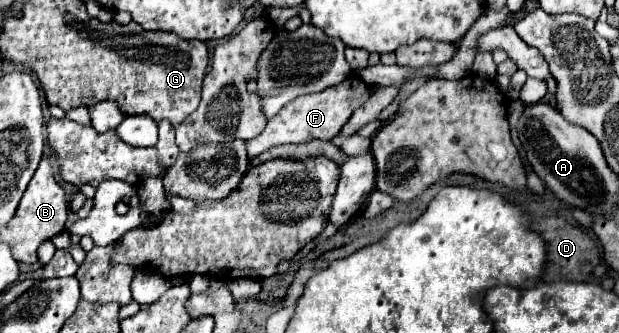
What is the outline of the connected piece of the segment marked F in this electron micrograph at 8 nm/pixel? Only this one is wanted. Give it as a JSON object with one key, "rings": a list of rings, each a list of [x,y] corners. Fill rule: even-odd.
{"rings":[[[352,76],[328,90],[322,90],[320,94],[294,98],[292,102],[288,102],[288,106],[284,106],[284,110],[280,110],[280,114],[276,114],[276,118],[268,120],[260,136],[246,142],[248,158],[251,160],[260,152],[278,144],[302,144],[310,140],[330,140],[348,122],[352,112],[368,100],[370,94],[372,94],[372,88],[366,82],[362,82],[358,76]]]}

